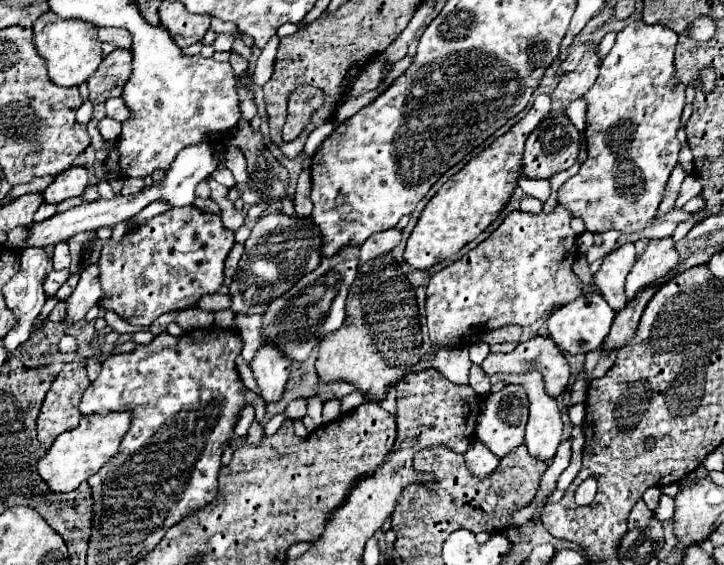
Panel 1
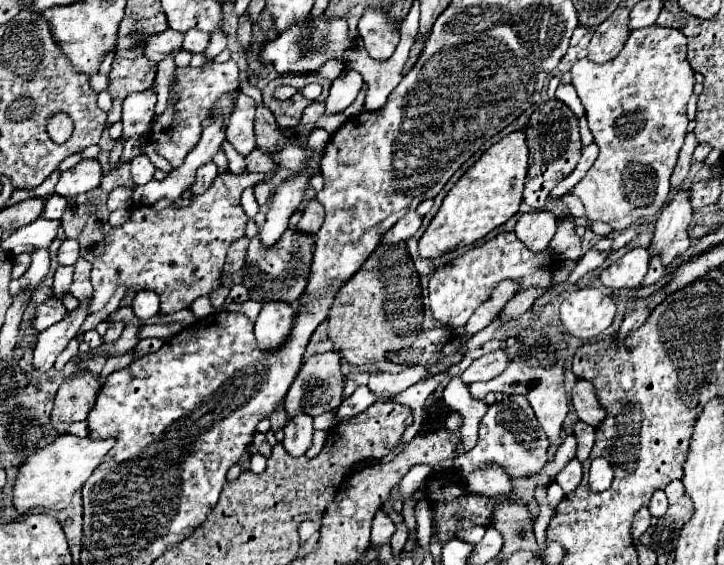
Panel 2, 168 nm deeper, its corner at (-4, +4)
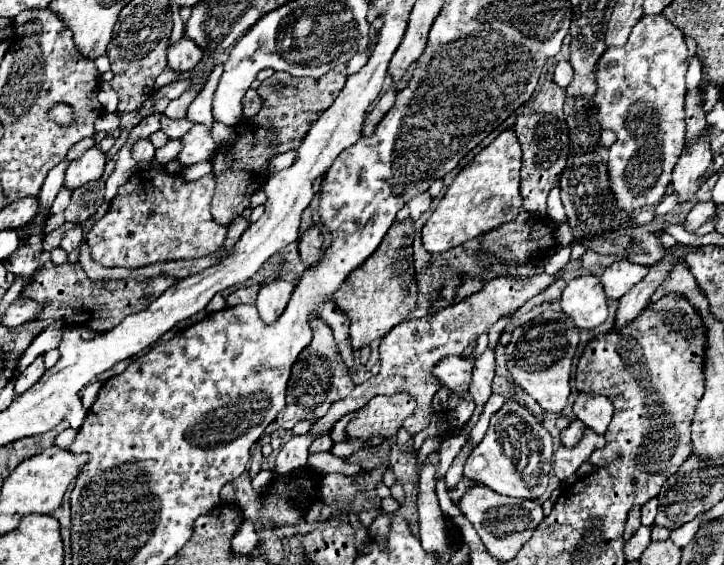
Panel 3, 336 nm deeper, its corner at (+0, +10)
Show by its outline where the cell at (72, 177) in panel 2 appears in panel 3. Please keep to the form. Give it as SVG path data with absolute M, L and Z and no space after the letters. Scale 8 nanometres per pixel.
M97 146L87 150L81 158L77 158L69 164L67 174L65 174L65 186L75 190L87 182L99 180L105 170L105 162L107 162L105 154Z

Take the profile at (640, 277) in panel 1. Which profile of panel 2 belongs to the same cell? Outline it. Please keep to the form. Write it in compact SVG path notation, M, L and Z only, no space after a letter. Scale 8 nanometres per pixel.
M683 190L663 208L655 224L647 252L651 256L659 256L663 266L671 264L675 258L679 258L679 254L687 252L687 248L691 246L687 234L689 222L691 222L689 192Z

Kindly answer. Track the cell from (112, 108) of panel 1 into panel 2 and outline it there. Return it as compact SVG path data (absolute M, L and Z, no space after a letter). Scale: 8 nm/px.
M151 90L131 94L123 100L123 136L143 140L149 134L157 96Z

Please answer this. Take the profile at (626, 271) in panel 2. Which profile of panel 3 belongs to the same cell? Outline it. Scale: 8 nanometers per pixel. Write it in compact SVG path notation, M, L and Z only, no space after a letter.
M613 262L605 274L601 276L601 282L605 286L605 294L609 300L621 300L623 294L627 294L627 290L631 290L631 286L635 286L637 282L643 280L643 276L647 276L647 266L639 266L633 262Z

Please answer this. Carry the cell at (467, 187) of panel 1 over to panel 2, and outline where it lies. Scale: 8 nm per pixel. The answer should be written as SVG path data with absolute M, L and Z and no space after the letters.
M515 130L493 144L443 198L441 208L419 240L421 258L433 260L459 246L469 246L517 214L527 174L527 158L527 134L523 130Z

